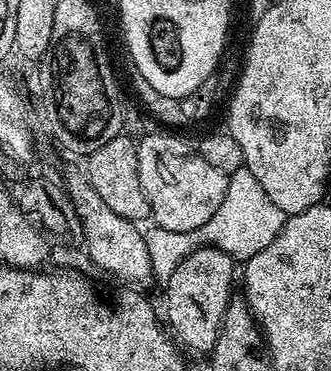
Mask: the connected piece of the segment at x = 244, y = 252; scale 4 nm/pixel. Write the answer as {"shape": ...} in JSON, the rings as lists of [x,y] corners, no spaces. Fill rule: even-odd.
{"shape":[[[241,169],[228,175],[228,187],[226,196],[222,196],[222,204],[218,204],[218,212],[202,224],[202,228],[190,232],[170,232],[170,228],[162,228],[153,225],[152,231],[144,234],[146,240],[146,252],[150,252],[150,268],[152,278],[158,283],[164,284],[170,280],[174,270],[182,260],[200,247],[212,246],[220,249],[235,260],[246,260],[256,253],[262,252],[278,232],[282,232],[286,215],[270,196],[262,189],[262,184],[254,180],[254,175],[249,170]]]}

